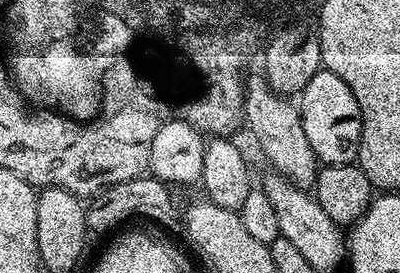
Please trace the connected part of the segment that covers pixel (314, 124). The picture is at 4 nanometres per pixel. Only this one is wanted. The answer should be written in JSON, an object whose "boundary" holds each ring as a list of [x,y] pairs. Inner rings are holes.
{"boundary":[[[325,69],[318,71],[308,81],[308,85],[300,92],[300,110],[304,121],[304,133],[308,137],[308,145],[312,145],[312,153],[316,153],[319,164],[344,165],[355,162],[360,149],[360,133],[362,118],[360,105],[356,105],[356,97],[352,97],[352,89],[336,77],[336,73]]]}

